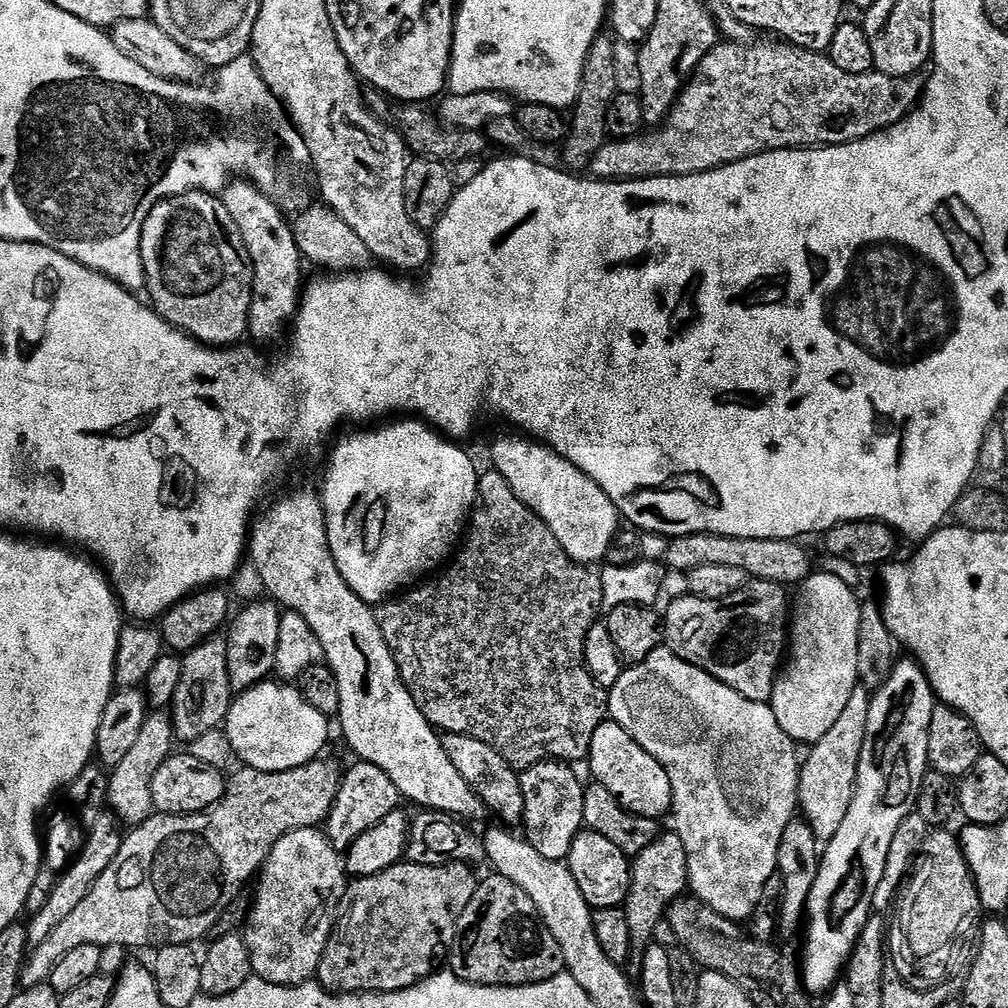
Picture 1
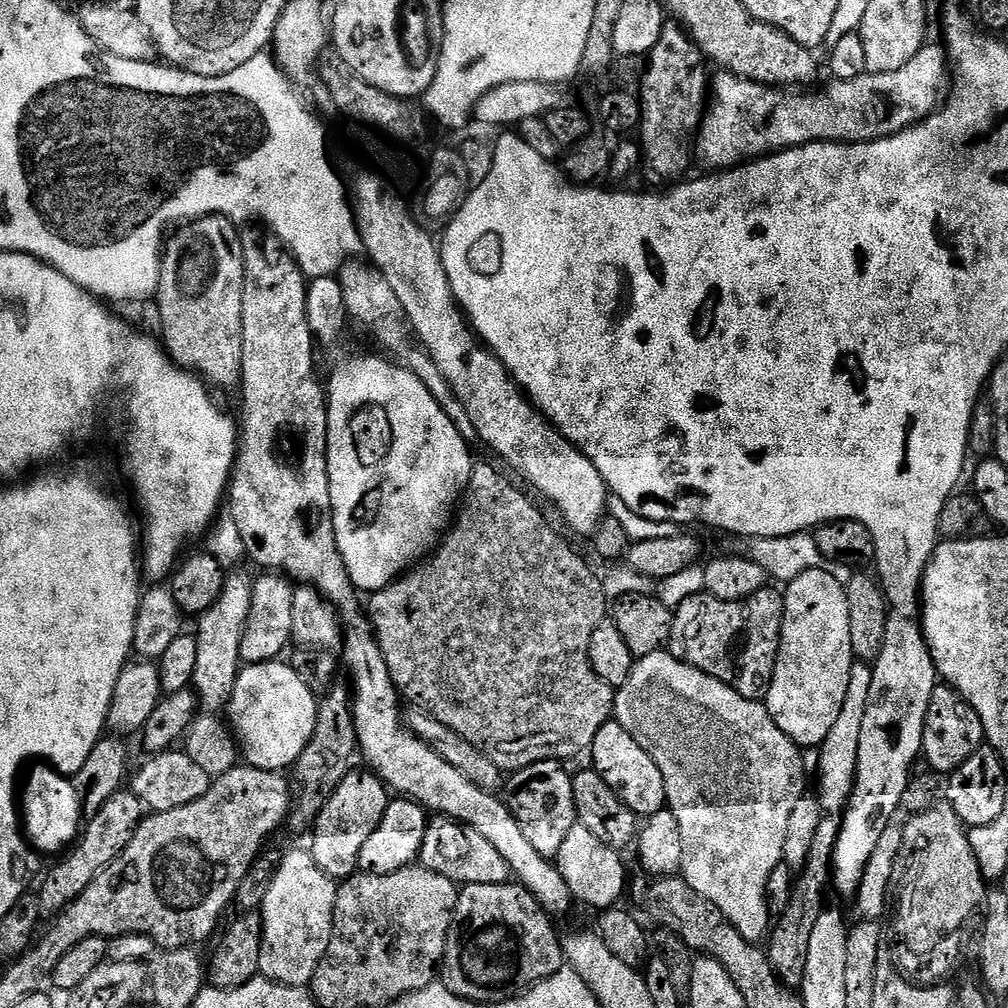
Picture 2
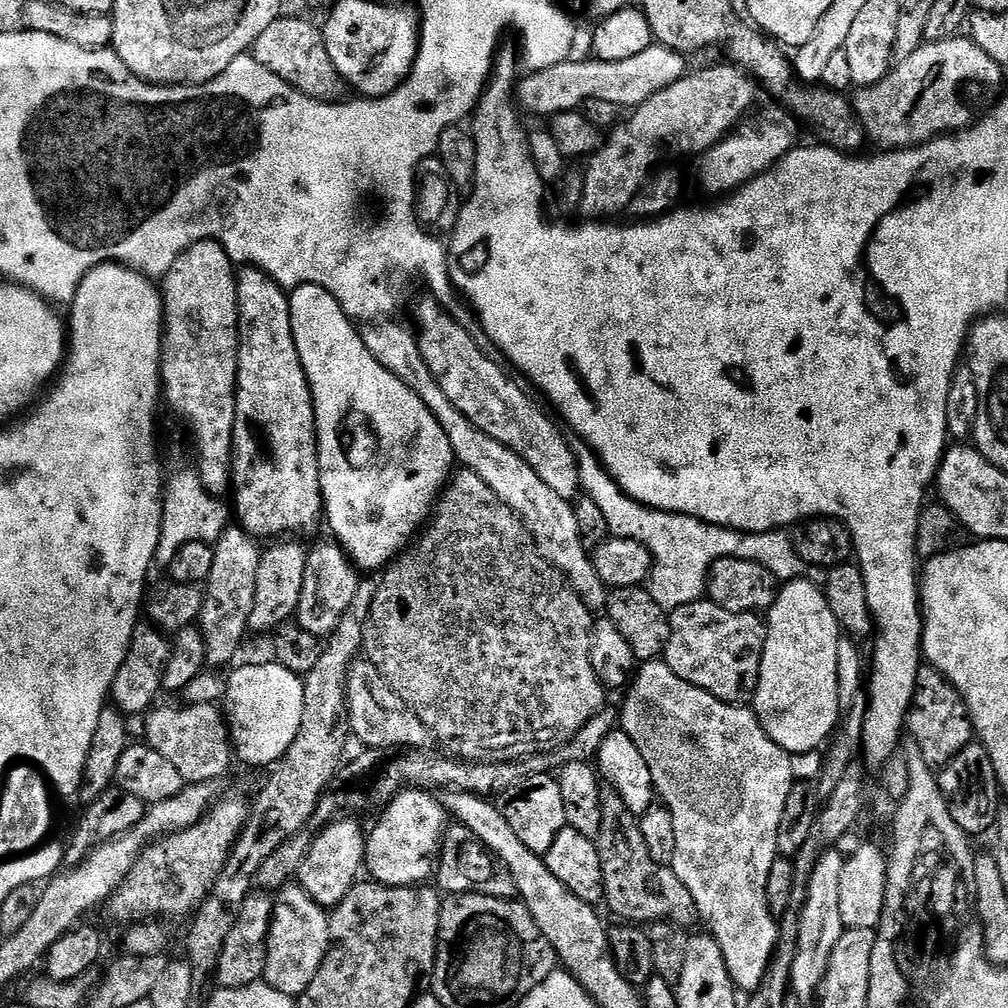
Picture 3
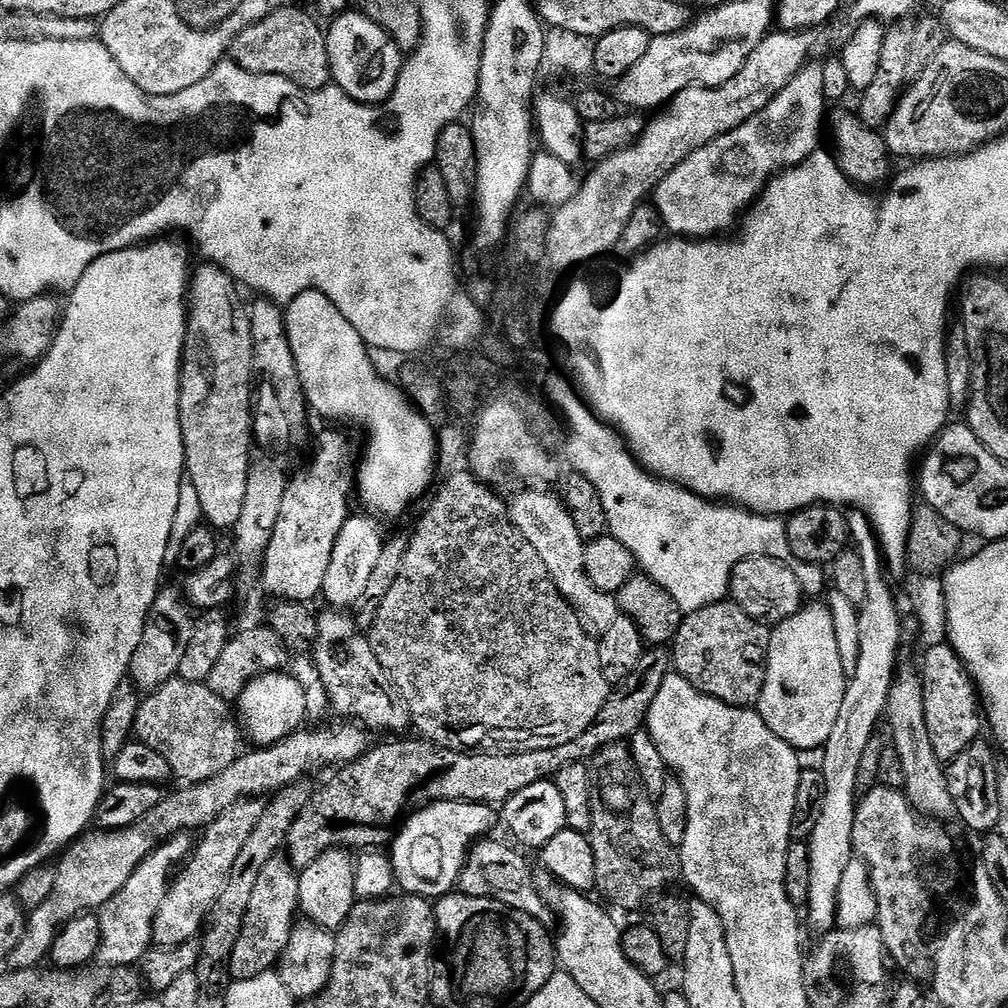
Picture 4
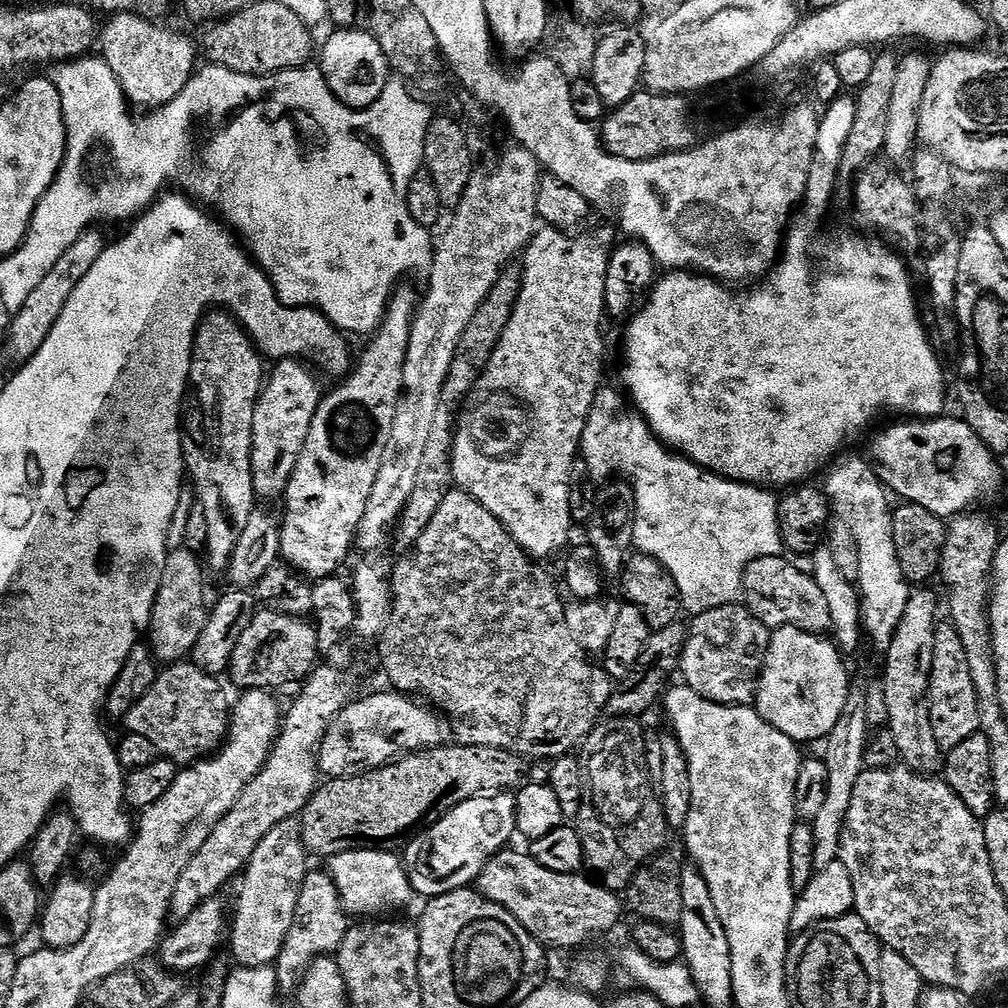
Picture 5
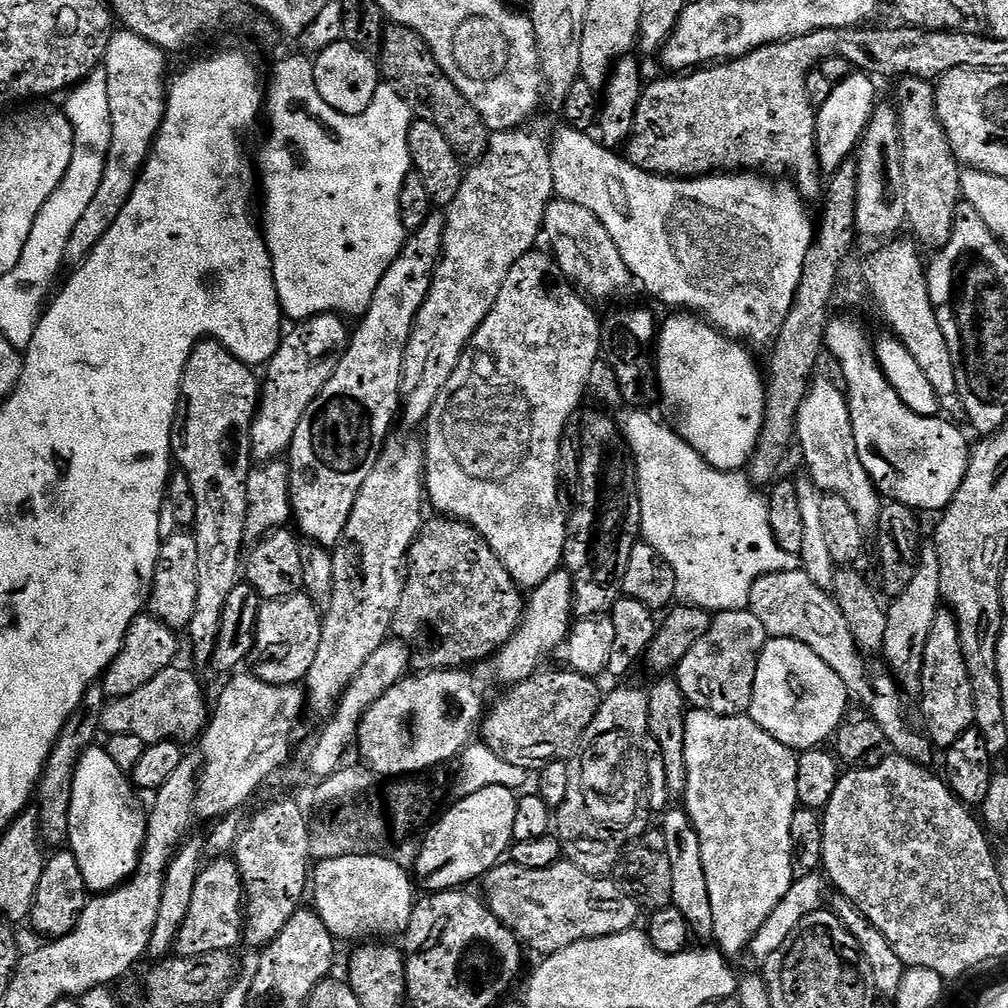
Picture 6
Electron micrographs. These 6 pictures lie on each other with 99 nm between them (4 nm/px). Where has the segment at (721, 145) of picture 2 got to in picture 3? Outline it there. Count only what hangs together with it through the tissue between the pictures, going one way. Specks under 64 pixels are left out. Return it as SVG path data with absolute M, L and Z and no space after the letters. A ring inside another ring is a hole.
M957 34L948 40L925 42L918 50L914 50L914 54L910 54L910 58L900 60L878 83L857 91L857 96L854 96L855 113L862 123L863 131L871 139L873 136L878 143L884 144L880 146L888 150L916 148L935 140L937 136L967 130L985 113L995 109L1005 91L1005 69L994 58L990 58L990 54L986 54L986 50L982 50L975 39L963 40L962 37L963 35Z

